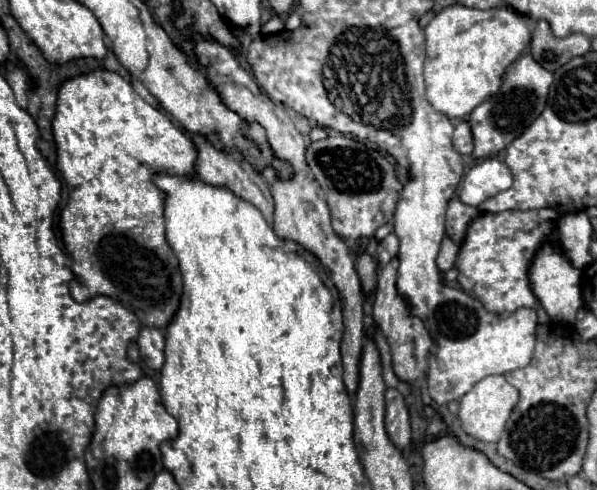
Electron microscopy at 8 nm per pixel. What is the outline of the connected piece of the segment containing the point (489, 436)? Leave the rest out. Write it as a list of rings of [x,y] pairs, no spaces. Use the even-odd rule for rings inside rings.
[[[491,375],[491,377],[485,377],[481,379],[467,395],[461,397],[459,401],[459,421],[461,421],[461,427],[465,429],[467,435],[479,439],[479,441],[487,441],[487,443],[497,443],[503,429],[505,429],[505,423],[507,423],[507,417],[511,415],[513,407],[517,405],[519,401],[519,391],[509,385],[505,381],[505,377],[501,375]]]

